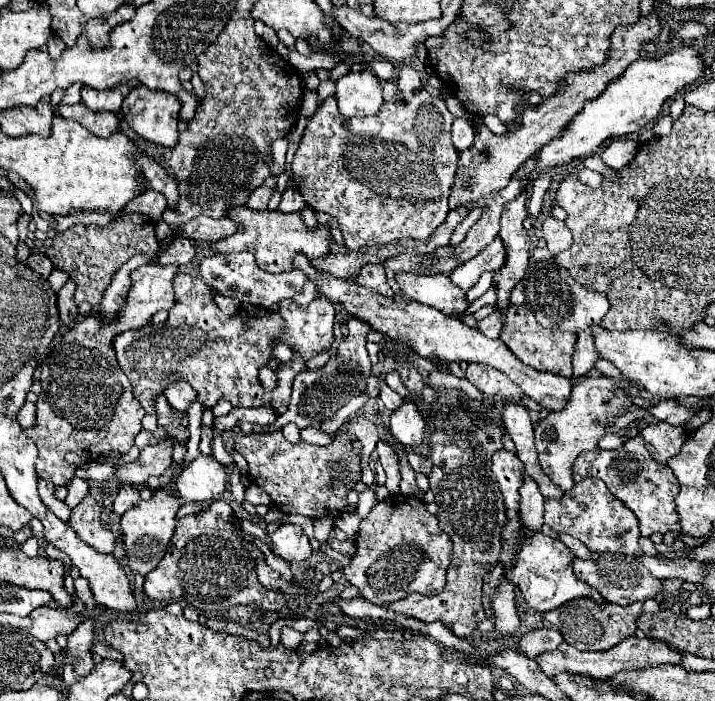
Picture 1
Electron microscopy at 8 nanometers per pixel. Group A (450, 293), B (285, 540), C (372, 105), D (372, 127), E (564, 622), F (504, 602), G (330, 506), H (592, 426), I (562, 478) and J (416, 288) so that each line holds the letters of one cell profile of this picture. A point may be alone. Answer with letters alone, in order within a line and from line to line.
A J
B
C
D
E
F
G
H I

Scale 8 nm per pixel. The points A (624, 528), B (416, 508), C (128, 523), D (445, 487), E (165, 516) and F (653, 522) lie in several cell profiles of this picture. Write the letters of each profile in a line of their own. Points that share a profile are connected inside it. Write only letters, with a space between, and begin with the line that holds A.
A
B
C E
D
F

